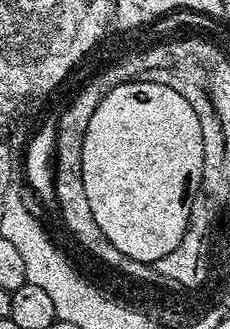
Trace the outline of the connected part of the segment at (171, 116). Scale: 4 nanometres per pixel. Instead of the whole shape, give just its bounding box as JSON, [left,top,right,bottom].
[83,78,203,265]

